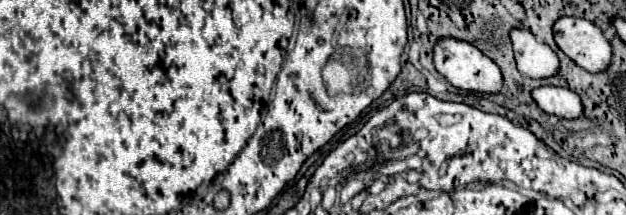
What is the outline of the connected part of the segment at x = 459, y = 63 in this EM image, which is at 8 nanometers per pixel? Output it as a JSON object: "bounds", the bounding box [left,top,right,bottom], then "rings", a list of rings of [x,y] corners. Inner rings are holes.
{"bounds":[433,39,503,95],"rings":[[[441,39],[433,49],[433,61],[435,61],[435,69],[457,89],[473,91],[473,93],[489,93],[489,95],[501,93],[503,89],[501,69],[487,55],[483,55],[477,47],[465,41]]]}

